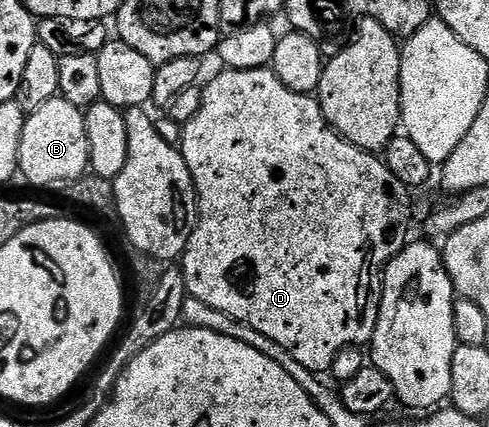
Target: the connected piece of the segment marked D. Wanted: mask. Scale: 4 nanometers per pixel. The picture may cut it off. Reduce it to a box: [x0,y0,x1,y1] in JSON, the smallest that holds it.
[181,69,412,372]

